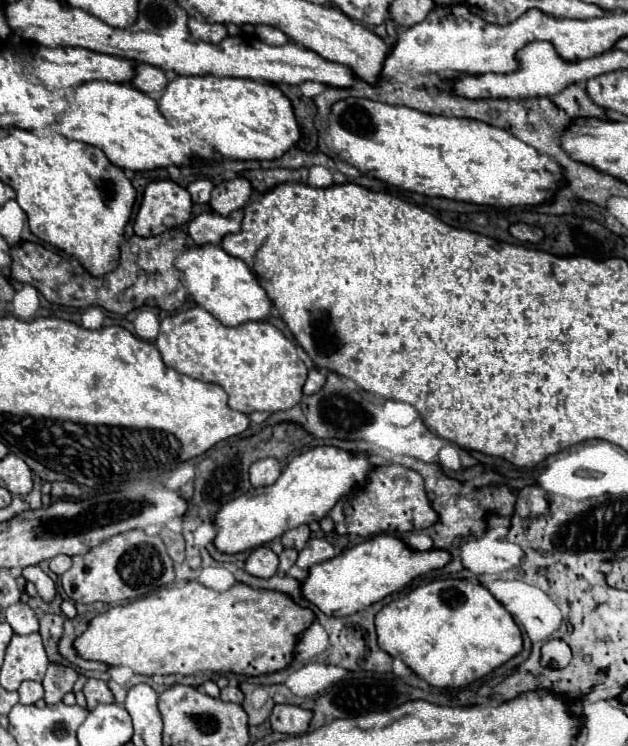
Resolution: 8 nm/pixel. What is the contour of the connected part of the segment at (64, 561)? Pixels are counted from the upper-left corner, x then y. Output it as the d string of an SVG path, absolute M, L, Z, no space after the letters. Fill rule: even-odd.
M57 555L49 561L49 569L55 573L55 575L63 575L67 569L71 567L71 557L69 555Z

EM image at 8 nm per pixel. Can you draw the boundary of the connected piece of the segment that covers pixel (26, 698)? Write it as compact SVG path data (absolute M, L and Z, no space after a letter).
M23 681L21 687L17 689L19 693L19 703L21 705L33 705L35 701L43 699L43 685L35 681Z

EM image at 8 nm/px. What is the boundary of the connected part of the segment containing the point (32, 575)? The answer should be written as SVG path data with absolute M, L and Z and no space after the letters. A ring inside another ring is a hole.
M37 565L25 567L21 573L23 573L23 577L27 581L31 581L37 587L37 593L39 593L39 597L43 601L53 601L53 597L55 597L55 583Z

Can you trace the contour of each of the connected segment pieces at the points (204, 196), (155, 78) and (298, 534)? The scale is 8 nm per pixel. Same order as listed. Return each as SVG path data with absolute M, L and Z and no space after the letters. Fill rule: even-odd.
M199 179L199 181L193 181L187 185L187 191L189 191L193 203L209 203L212 190L213 181L209 181L209 179Z
M141 63L137 65L135 79L131 83L143 93L161 93L167 87L167 77L159 67Z
M299 525L297 529L291 529L291 531L283 533L281 543L283 543L285 549L297 549L297 551L301 551L301 549L305 547L309 535L311 535L309 527L307 527L307 525Z

